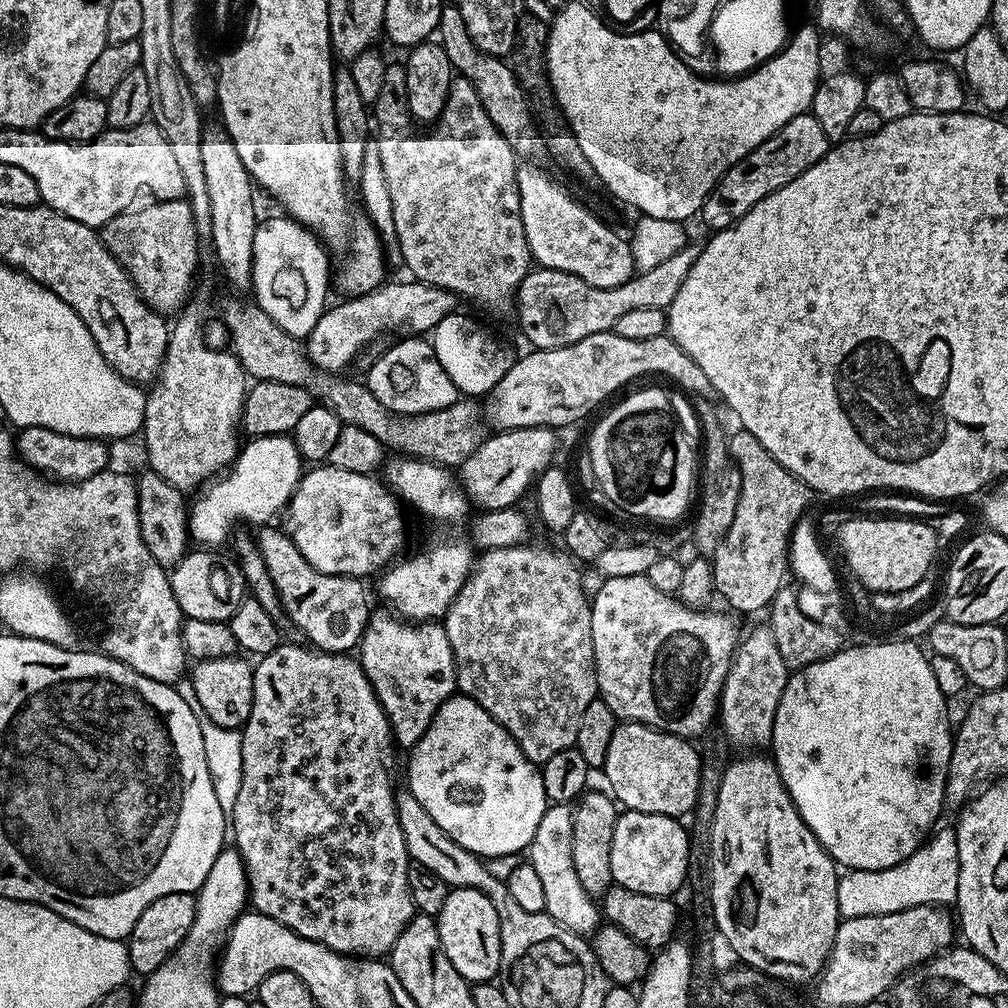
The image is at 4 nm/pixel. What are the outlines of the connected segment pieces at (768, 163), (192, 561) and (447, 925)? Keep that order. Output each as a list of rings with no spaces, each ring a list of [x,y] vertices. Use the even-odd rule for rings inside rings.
[[[811,114],[790,118],[790,122],[786,122],[786,126],[782,126],[782,130],[778,130],[770,138],[766,138],[766,142],[762,142],[762,146],[758,146],[750,154],[746,154],[746,158],[738,161],[717,182],[714,190],[704,199],[704,204],[698,213],[699,219],[704,219],[708,230],[732,227],[753,206],[762,202],[762,198],[774,194],[774,190],[786,186],[786,182],[794,182],[794,178],[798,178],[806,170],[810,170],[810,166],[814,166],[814,162],[818,162],[827,154],[829,147],[830,142],[826,138],[826,130],[822,130],[818,118],[814,118]]]
[[[192,550],[171,569],[170,579],[180,613],[198,622],[227,621],[246,598],[244,575],[235,559],[227,560],[216,550]]]
[[[453,888],[449,891],[440,915],[435,917],[438,934],[442,938],[442,950],[446,958],[462,974],[469,985],[487,984],[500,975],[500,931],[498,914],[494,914],[494,902],[473,888]]]

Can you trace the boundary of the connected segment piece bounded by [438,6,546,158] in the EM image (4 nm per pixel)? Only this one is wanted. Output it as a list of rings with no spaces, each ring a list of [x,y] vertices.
[[[441,7],[438,42],[442,50],[446,50],[446,58],[450,58],[453,69],[459,75],[465,76],[478,90],[478,98],[482,98],[482,106],[486,106],[486,114],[490,114],[490,122],[498,126],[498,130],[506,138],[506,142],[520,158],[540,158],[545,155],[546,140],[533,117],[528,95],[519,84],[512,71],[511,63],[505,62],[499,56],[491,56],[482,50],[470,38],[470,30],[466,30],[466,22],[462,18],[459,7]]]

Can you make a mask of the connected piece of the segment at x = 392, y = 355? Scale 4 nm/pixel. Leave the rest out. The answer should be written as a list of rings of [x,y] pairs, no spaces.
[[[404,338],[401,344],[396,344],[385,356],[380,356],[372,364],[366,383],[368,389],[392,412],[419,414],[433,412],[450,406],[458,399],[456,383],[438,362],[431,343],[424,338]]]

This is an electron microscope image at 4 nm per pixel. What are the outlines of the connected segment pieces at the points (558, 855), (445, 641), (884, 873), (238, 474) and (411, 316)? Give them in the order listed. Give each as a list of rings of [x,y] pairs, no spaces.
[[[552,804],[542,814],[542,822],[538,822],[538,830],[534,830],[534,838],[526,849],[526,856],[534,866],[546,894],[544,911],[554,918],[554,922],[566,926],[566,930],[587,937],[601,927],[602,912],[597,905],[596,908],[592,905],[595,904],[593,897],[582,890],[582,882],[570,878],[573,842],[572,808],[567,804]]]
[[[373,611],[368,617],[368,625],[358,645],[358,659],[378,702],[388,715],[388,725],[392,727],[392,738],[404,750],[411,750],[426,734],[434,714],[457,691],[456,663],[450,646],[450,638],[446,638],[446,630],[440,622],[409,622],[397,618],[391,611]]]
[[[951,827],[942,828],[921,844],[918,851],[910,854],[910,858],[898,862],[898,866],[890,866],[886,870],[845,871],[838,882],[838,910],[841,917],[849,920],[863,916],[894,914],[898,910],[927,904],[955,905],[960,869],[958,842]]]
[[[291,435],[282,436],[257,436],[249,439],[239,449],[234,463],[227,469],[226,474],[213,479],[207,486],[201,487],[195,493],[196,501],[191,501],[188,514],[188,531],[191,539],[196,540],[200,546],[220,546],[224,539],[232,532],[232,527],[239,520],[245,520],[248,524],[264,526],[281,515],[292,499],[296,488],[300,485],[302,475],[302,457],[296,448],[296,441]]]
[[[415,278],[407,279],[397,284],[385,282],[364,296],[344,298],[341,304],[333,303],[325,307],[314,330],[306,338],[306,351],[313,364],[321,372],[343,373],[343,368],[383,332],[396,332],[399,328],[405,328],[408,334],[428,334],[434,326],[438,326],[438,322],[442,322],[442,318],[457,311],[456,293],[447,292],[445,288],[433,284],[424,284]]]

